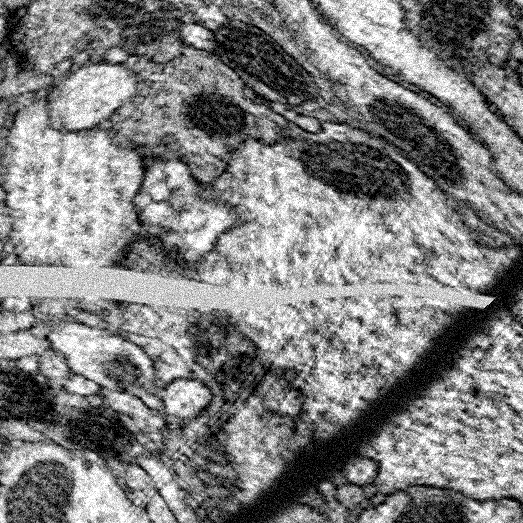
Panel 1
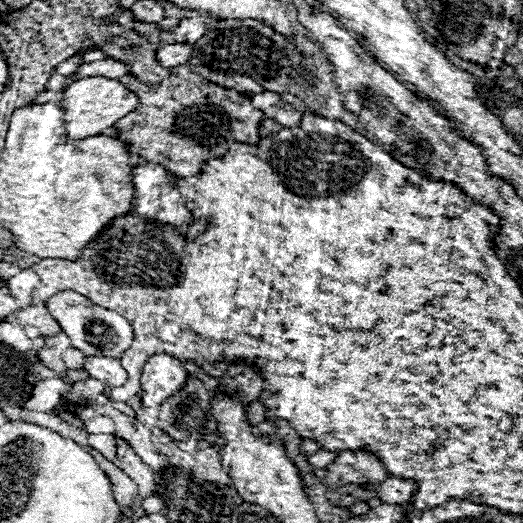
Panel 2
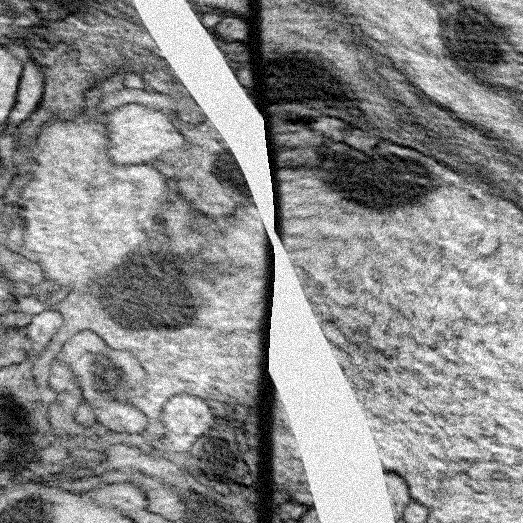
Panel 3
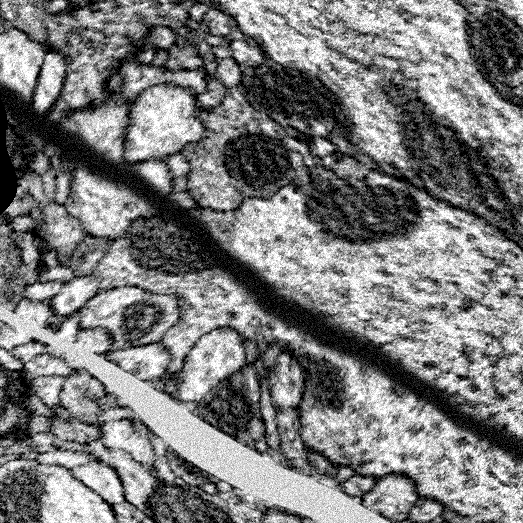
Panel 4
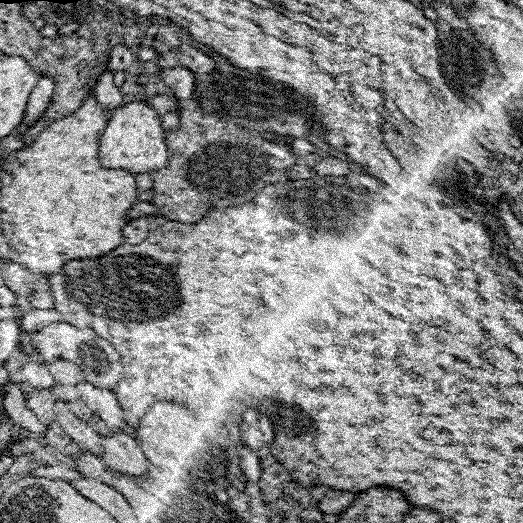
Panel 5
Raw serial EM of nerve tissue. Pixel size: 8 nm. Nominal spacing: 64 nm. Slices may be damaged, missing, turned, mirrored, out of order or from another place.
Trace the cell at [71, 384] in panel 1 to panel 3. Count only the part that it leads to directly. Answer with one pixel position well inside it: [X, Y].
[84, 414]

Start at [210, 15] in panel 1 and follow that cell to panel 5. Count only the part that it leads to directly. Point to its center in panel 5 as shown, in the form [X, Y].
[191, 59]

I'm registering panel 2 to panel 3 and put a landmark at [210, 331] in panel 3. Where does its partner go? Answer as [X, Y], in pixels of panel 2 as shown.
[195, 292]

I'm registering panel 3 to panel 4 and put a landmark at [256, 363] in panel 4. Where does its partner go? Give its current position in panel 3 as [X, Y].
[229, 425]

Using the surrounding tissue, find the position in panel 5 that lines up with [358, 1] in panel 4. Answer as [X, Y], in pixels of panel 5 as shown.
[348, 16]

